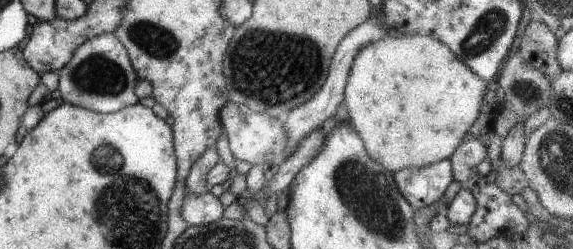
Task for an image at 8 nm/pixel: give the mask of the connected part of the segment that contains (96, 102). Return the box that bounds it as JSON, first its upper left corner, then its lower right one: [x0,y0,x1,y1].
[57,33,138,113]

